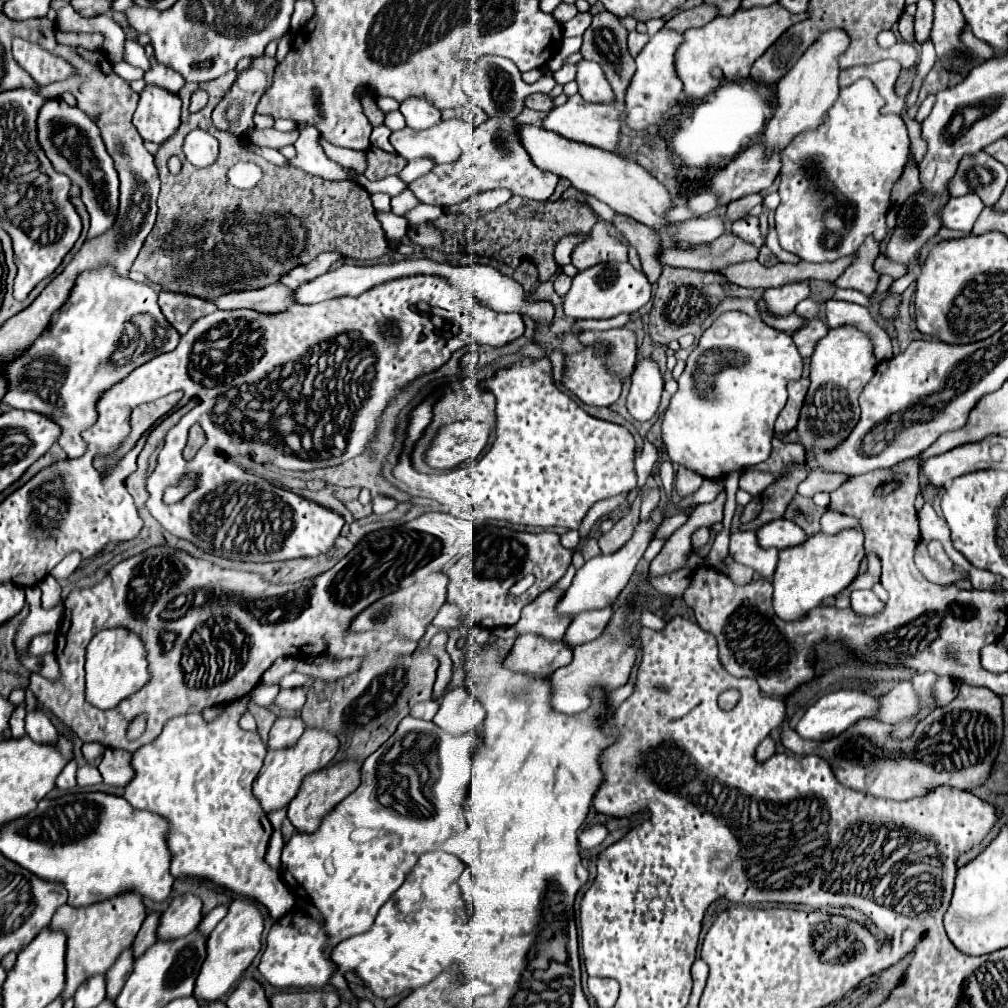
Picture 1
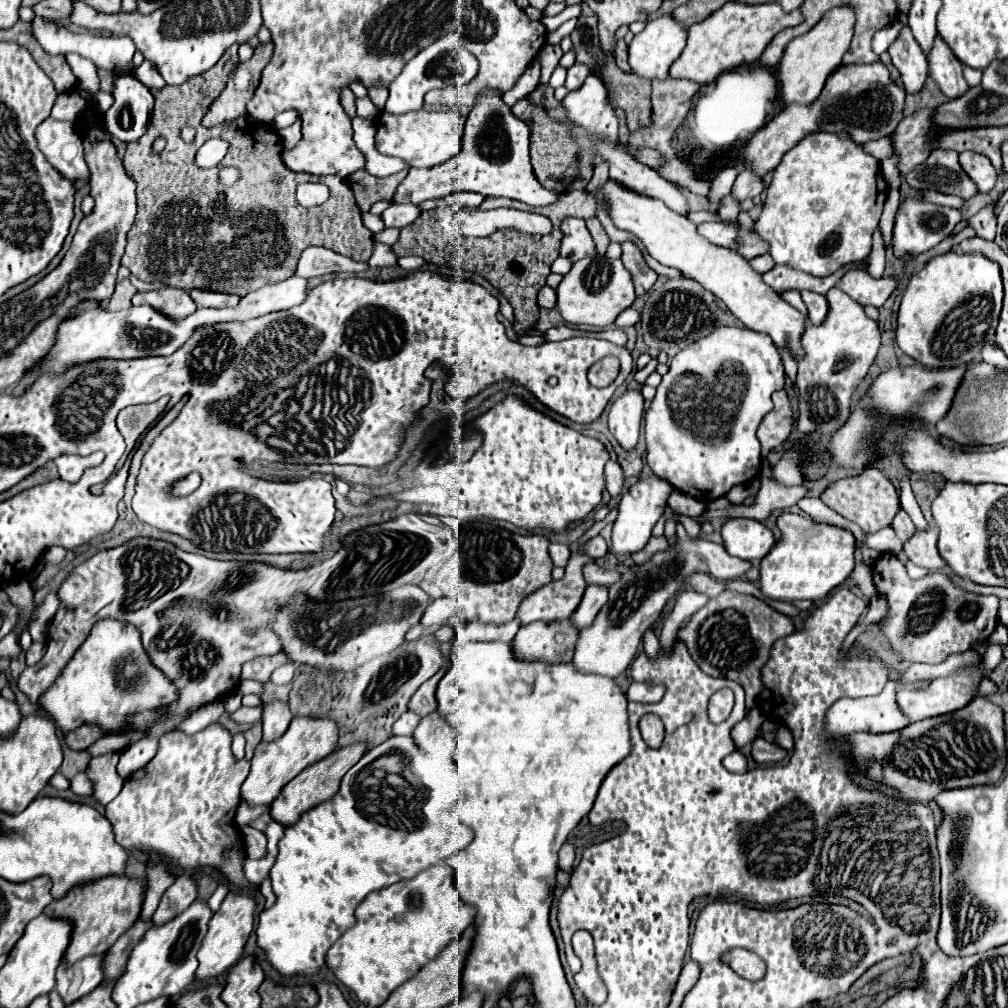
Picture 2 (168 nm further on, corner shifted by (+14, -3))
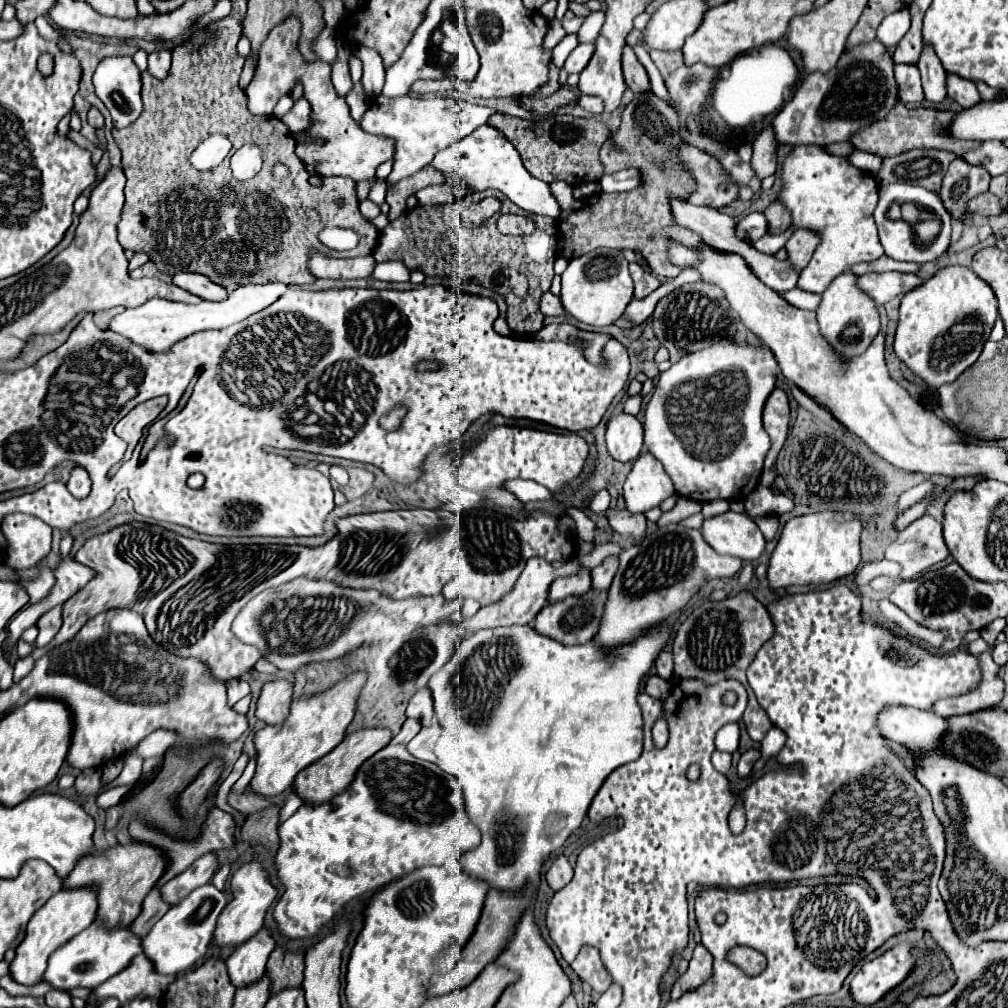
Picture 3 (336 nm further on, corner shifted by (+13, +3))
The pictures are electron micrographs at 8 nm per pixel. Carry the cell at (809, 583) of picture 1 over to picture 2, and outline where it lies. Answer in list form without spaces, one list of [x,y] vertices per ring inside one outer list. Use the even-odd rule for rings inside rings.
[[[784,511],[778,517],[782,539],[760,563],[760,591],[774,601],[804,601],[824,599],[840,585],[854,569],[854,535],[846,529],[816,523],[796,513]]]

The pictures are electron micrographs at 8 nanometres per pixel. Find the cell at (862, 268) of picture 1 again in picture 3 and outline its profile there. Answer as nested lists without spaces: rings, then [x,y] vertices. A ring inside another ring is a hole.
[[[867,273],[861,275],[857,285],[875,299],[877,305],[885,305],[897,295],[905,295],[915,287],[923,285],[923,279],[917,275],[903,275],[903,273]]]

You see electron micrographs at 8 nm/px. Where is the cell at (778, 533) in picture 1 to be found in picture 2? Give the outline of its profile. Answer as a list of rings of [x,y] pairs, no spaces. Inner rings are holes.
[[[728,519],[722,527],[724,547],[730,555],[760,561],[774,547],[774,533],[760,521],[754,519]]]

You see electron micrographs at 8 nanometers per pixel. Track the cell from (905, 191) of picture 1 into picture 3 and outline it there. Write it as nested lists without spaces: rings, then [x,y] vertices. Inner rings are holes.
[[[983,193],[983,195],[977,195],[975,199],[969,201],[967,205],[967,211],[969,213],[981,213],[981,215],[1001,215],[1001,213],[1007,213],[1007,205],[1003,205],[999,201],[999,197],[995,197],[993,193]]]

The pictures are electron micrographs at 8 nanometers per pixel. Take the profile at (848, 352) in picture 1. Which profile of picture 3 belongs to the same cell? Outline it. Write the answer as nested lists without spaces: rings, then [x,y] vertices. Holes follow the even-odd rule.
[[[849,271],[835,277],[829,289],[821,295],[821,305],[817,307],[817,321],[821,333],[829,339],[833,349],[843,357],[861,355],[869,347],[869,341],[873,341],[875,335],[879,333],[877,305],[873,299],[869,299],[865,291],[857,289],[857,275]]]

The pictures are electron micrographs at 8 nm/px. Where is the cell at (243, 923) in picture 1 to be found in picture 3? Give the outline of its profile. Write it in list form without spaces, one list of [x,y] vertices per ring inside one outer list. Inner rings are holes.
[[[253,859],[249,863],[243,863],[231,877],[229,881],[231,885],[231,893],[233,893],[233,901],[229,901],[225,905],[225,909],[221,911],[219,919],[217,919],[217,927],[215,927],[215,935],[213,941],[221,947],[229,945],[241,945],[247,939],[251,939],[261,927],[263,927],[263,919],[267,909],[273,905],[273,899],[277,897],[277,887],[271,883],[269,873],[265,871],[265,867],[261,865],[261,861]]]

